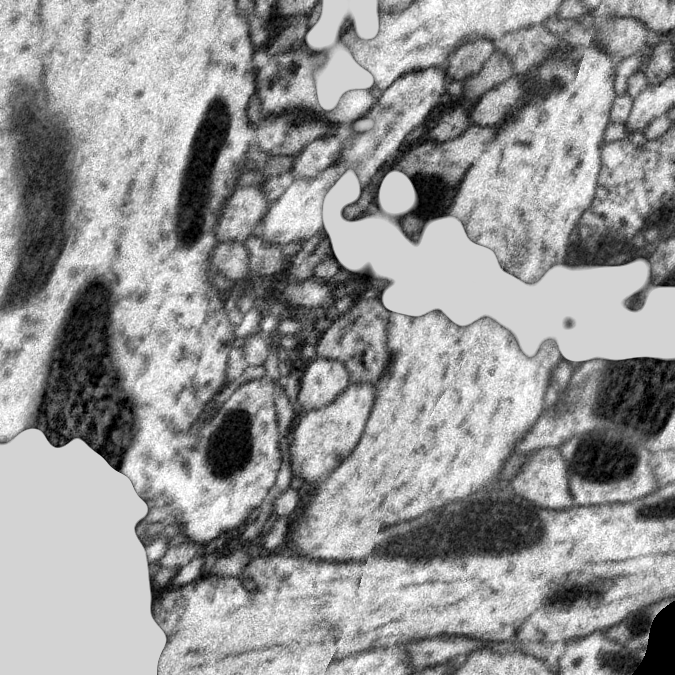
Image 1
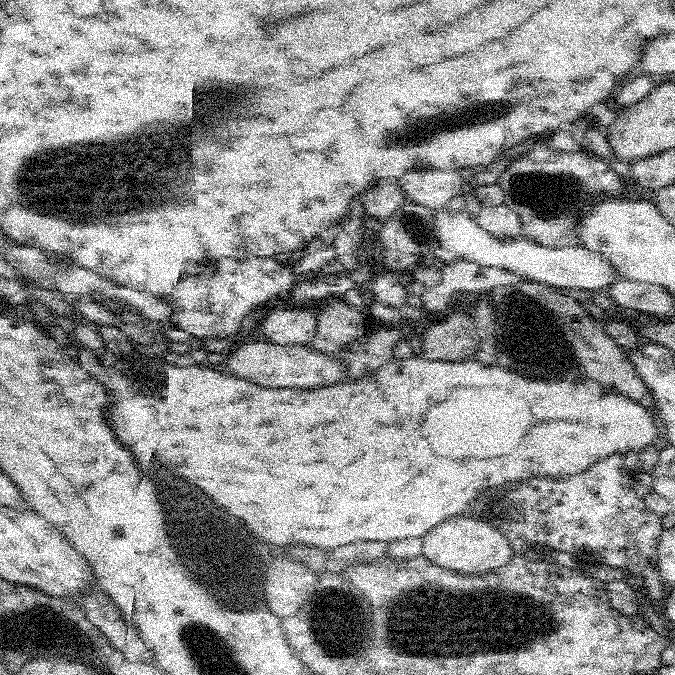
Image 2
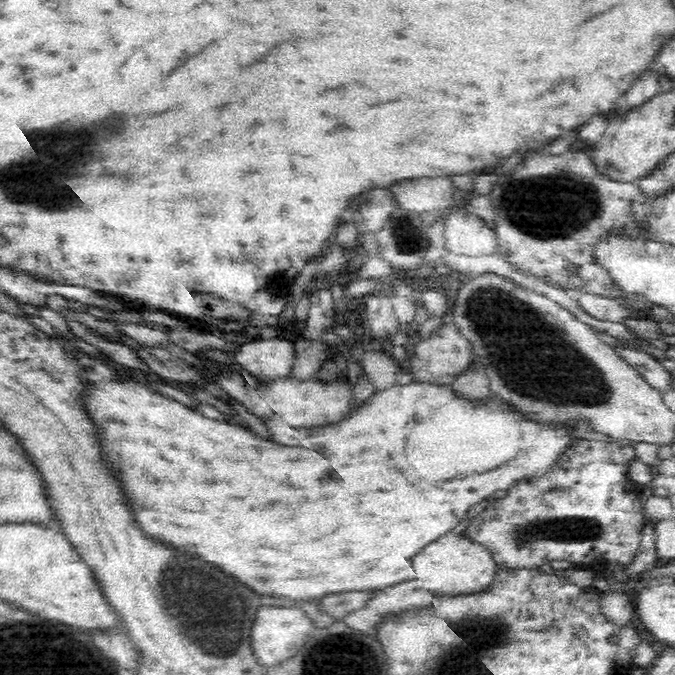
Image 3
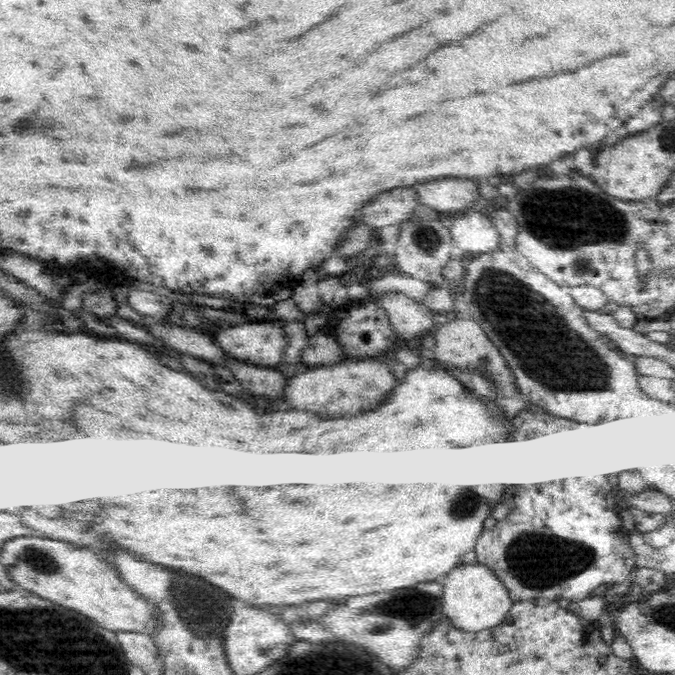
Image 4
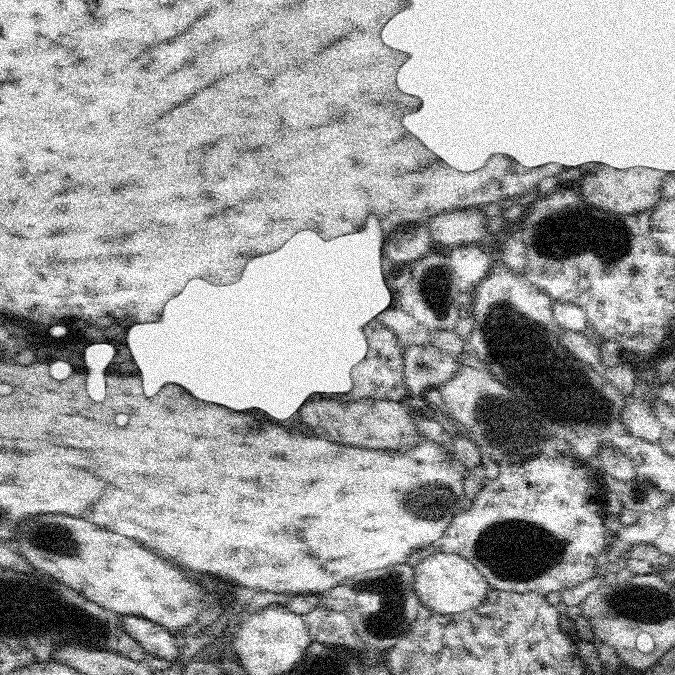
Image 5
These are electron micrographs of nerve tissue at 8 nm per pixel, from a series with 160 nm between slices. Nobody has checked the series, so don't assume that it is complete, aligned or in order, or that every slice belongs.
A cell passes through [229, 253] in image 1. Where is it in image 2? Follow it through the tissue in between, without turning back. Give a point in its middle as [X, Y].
[384, 201]

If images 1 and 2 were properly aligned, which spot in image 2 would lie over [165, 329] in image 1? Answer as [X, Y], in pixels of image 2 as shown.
[282, 162]

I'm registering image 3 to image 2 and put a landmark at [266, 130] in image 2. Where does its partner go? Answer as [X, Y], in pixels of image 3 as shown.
[248, 128]

